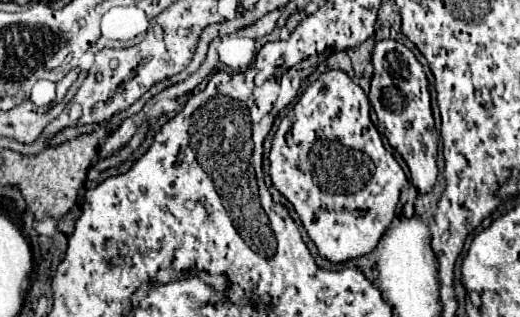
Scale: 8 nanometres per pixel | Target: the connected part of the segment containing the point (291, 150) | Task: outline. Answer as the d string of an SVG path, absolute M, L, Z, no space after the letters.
M329 69L303 91L293 107L293 117L295 119L281 121L271 143L269 163L273 185L293 203L321 257L333 263L343 263L371 253L395 217L395 207L399 203L401 187L407 183L407 175L395 157L385 151L381 135L369 119L367 95L345 71Z

